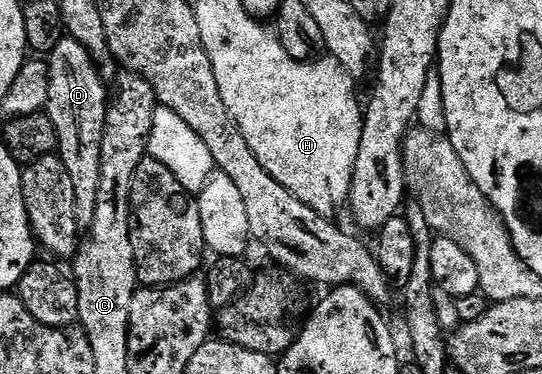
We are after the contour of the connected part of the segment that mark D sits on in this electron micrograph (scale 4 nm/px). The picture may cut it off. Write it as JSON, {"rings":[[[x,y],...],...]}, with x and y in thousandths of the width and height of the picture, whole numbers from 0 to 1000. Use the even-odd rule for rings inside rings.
{"rings":[[[118,96],[113,112],[87,147],[90,176],[90,275],[87,307],[94,329],[101,329],[105,353],[105,393],[116,447],[124,447],[124,468],[131,468],[131,492],[138,497],[138,553],[142,586],[151,604],[161,607],[172,594],[175,543],[183,521],[183,468],[186,465],[186,385],[194,358],[194,305],[201,299],[205,249],[194,241],[196,209],[186,203],[185,184],[173,168],[172,152],[131,96]]]}

